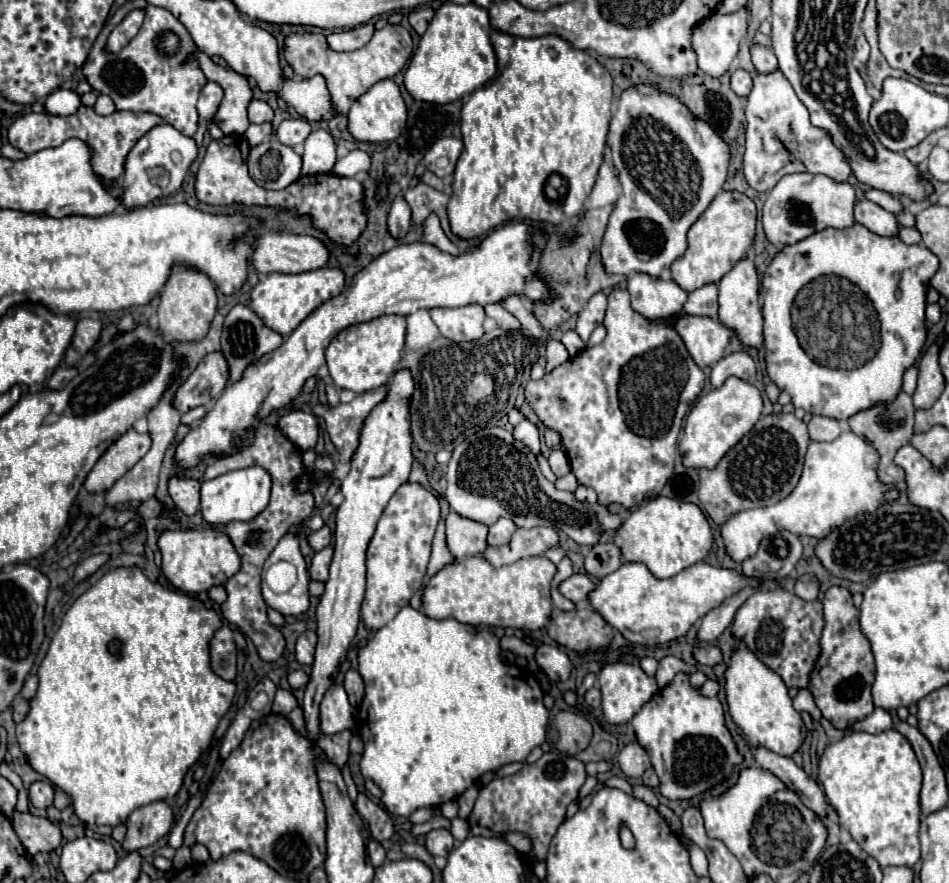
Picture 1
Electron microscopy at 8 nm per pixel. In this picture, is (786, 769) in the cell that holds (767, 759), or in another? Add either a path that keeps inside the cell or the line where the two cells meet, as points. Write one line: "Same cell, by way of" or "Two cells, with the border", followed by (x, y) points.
Same cell, by way of (784, 765)

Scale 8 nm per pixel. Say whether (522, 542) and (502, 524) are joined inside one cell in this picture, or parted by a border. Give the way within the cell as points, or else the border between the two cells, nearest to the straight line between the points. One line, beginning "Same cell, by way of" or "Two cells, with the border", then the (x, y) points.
Two cells, with the border (488, 546), (503, 546), (504, 544), (509, 544), (511, 542), (512, 536), (514, 536), (515, 531), (517, 531), (518, 528)

